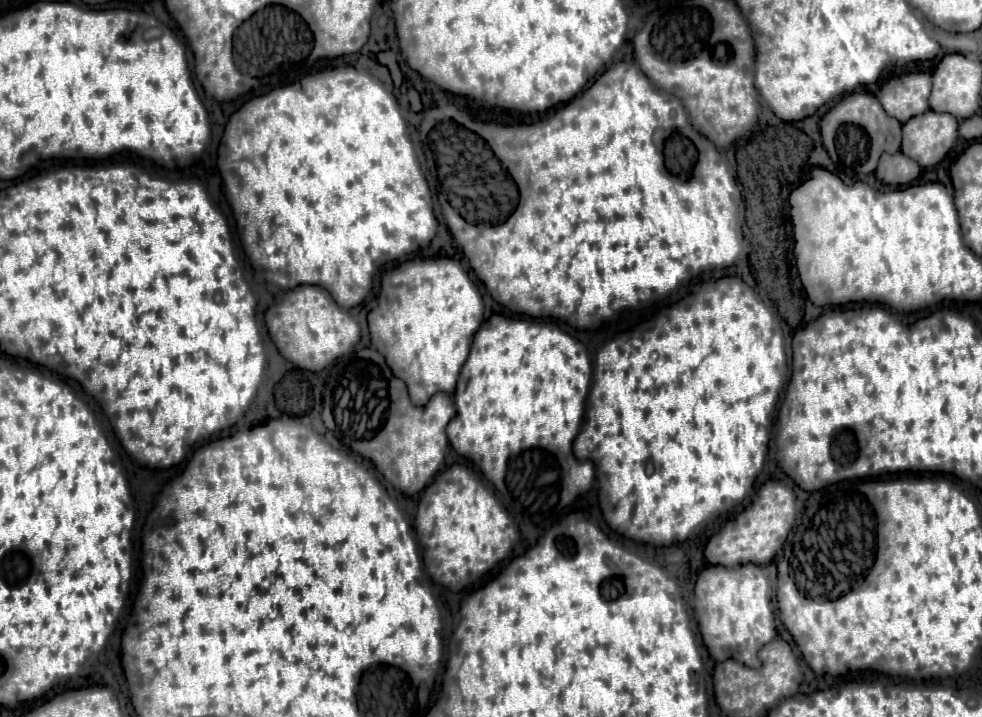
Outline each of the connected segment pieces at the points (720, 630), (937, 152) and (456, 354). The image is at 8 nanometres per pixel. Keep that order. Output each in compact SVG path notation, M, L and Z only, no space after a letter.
M775 562L767 565L742 565L742 567L706 567L694 587L694 615L698 617L698 627L702 619L702 639L708 647L712 659L722 663L734 659L748 667L760 667L760 649L776 639L773 605L777 600L770 593L777 586Z
M926 111L902 127L902 153L920 167L936 167L958 139L958 119L948 113Z
M414 259L382 277L378 307L368 313L372 345L384 355L392 373L408 387L414 405L422 407L434 393L454 393L472 337L484 321L478 287L454 259Z

